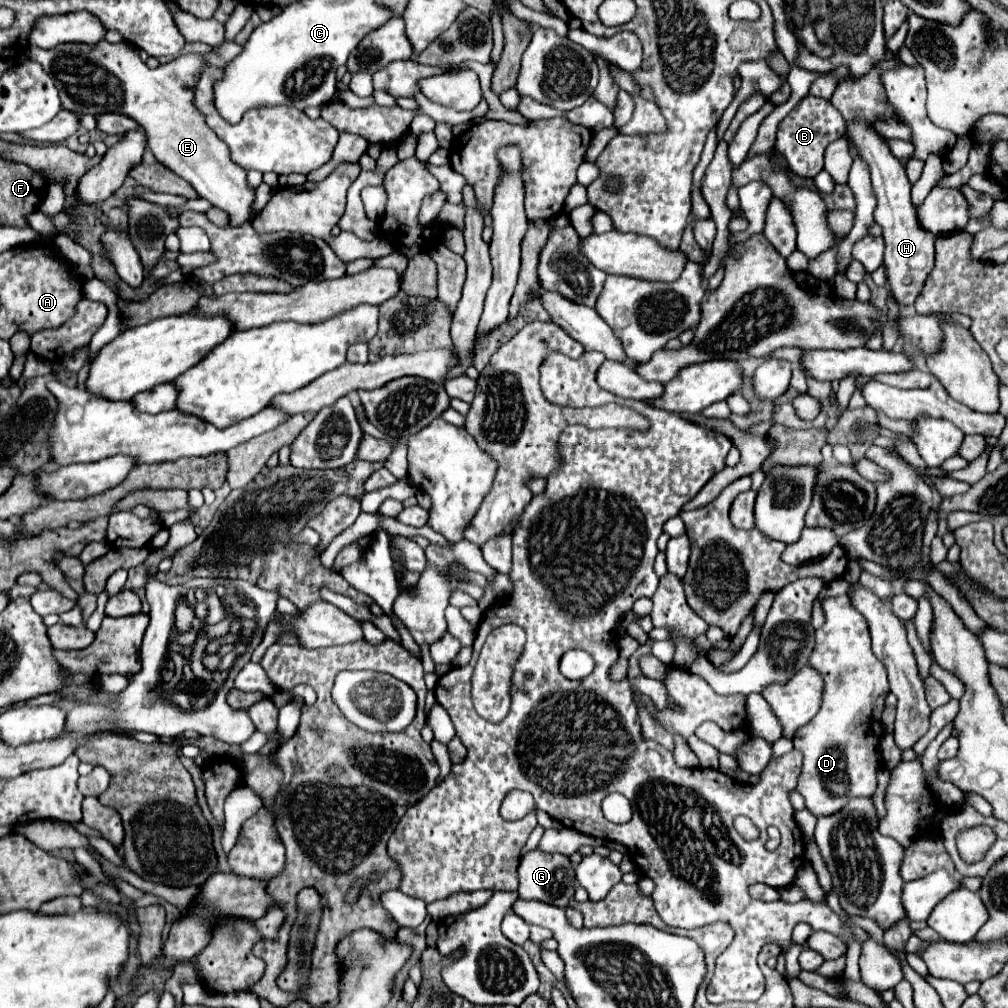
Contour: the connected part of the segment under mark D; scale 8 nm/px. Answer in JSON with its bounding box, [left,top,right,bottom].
[792,594,890,816]

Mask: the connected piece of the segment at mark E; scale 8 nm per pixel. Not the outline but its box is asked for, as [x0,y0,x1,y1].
[28,40,256,226]

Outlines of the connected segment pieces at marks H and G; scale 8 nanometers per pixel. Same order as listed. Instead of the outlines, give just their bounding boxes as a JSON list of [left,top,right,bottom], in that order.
[[848,122,936,306],[518,850,574,908]]

